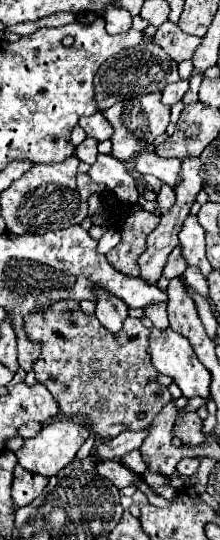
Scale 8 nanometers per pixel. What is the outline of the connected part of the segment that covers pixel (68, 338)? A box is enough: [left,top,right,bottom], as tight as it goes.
[24,300,172,440]

